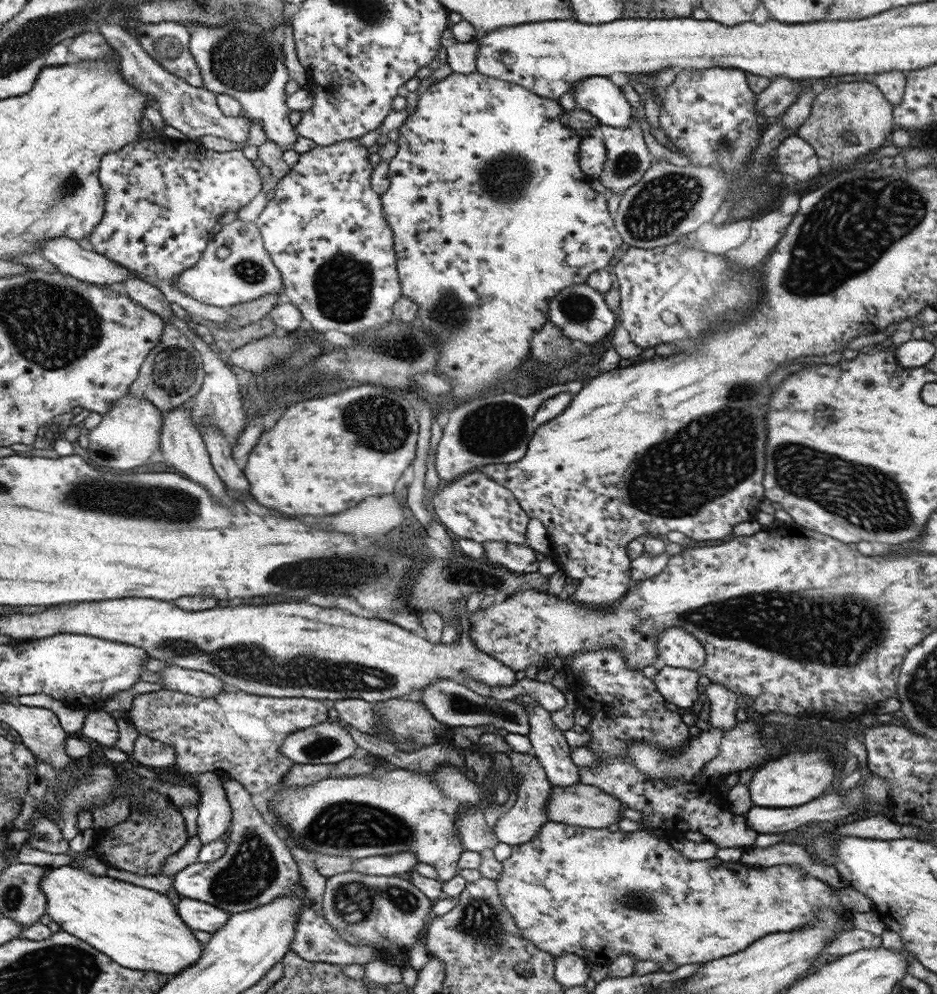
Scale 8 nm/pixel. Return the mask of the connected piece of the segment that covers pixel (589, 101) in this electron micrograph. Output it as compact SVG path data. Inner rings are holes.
M609 77L582 78L582 80L576 82L575 86L572 86L572 90L576 92L576 105L596 117L601 125L613 128L631 128L634 109L625 98L623 89L612 83Z

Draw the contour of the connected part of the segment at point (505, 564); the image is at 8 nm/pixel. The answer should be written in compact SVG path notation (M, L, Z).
M486 541L484 557L488 562L510 570L514 574L529 574L538 571L536 551L528 545Z

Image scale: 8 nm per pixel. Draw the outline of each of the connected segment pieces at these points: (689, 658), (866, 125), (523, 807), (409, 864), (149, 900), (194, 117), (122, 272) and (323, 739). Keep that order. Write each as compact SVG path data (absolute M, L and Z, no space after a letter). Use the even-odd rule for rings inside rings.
M678 626L660 630L660 633L657 639L659 665L700 671L707 652L698 640Z
M866 81L839 82L818 90L810 117L797 129L796 135L814 148L822 163L841 167L862 158L862 154L866 154L869 150L881 148L884 140L892 134L893 127L893 107L880 93L878 86ZM848 134L854 134L860 146L852 144L850 150L846 138L842 138Z
M510 750L508 756L514 773L518 777L518 796L514 806L497 820L494 833L498 837L498 842L505 842L512 846L532 840L540 832L540 826L549 821L544 808L548 804L553 784L547 779L546 771L532 752L518 753Z
M413 853L368 856L354 860L352 872L378 876L394 876L402 872L411 872L418 864Z
M71 862L60 867L46 866L45 869L41 884L42 892L46 896L45 914L62 931L84 940L96 950L102 951L102 954L109 955L114 962L132 970L152 970L174 976L200 961L204 946L201 946L192 930L186 926L176 906L172 908L168 896L162 896L162 893L150 890L149 887L136 886L108 875L94 875Z
M115 21L100 23L96 31L105 36L108 43L122 56L122 63L120 63L122 80L126 80L130 86L134 86L139 94L156 97L158 103L156 107L158 107L165 125L176 128L188 139L202 138L207 135L216 136L240 143L240 148L238 148L240 150L246 148L246 137L249 137L251 124L246 120L246 116L230 117L223 114L218 106L216 94L204 87L190 86L190 83L187 83L185 79L178 78L177 75L167 71L157 59L148 54L136 36L132 36L124 27L116 25Z
M65 237L42 242L39 252L56 265L56 269L82 282L116 286L128 278L137 278L128 267L98 254L98 251L85 250L77 241Z
M324 722L290 734L281 747L294 764L336 764L358 751L350 731L339 722Z

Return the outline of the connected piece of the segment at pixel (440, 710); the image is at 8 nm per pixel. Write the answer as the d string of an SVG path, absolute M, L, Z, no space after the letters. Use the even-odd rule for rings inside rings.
M438 679L434 683L430 683L428 687L415 692L415 694L410 694L407 698L422 702L423 707L432 714L435 720L438 720L439 724L444 724L453 729L457 726L492 725L497 730L504 728L509 733L514 732L514 734L529 736L531 727L529 725L530 716L520 701L514 701L514 699L504 701L494 697L484 697L452 679Z

